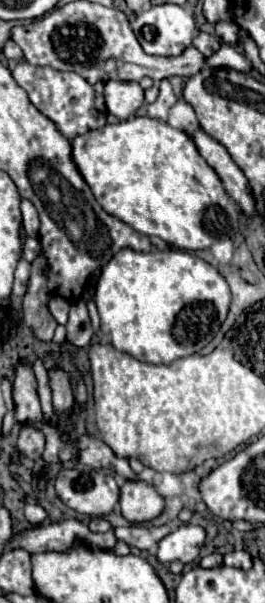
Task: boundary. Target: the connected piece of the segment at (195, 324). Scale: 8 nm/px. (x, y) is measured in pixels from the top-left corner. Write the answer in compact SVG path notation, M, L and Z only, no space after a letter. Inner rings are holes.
M121 249L103 267L95 291L95 303L101 317L101 331L111 337L115 349L145 363L171 363L179 357L201 351L213 339L227 317L231 293L225 277L213 265L189 251L169 249L141 253L133 249Z

